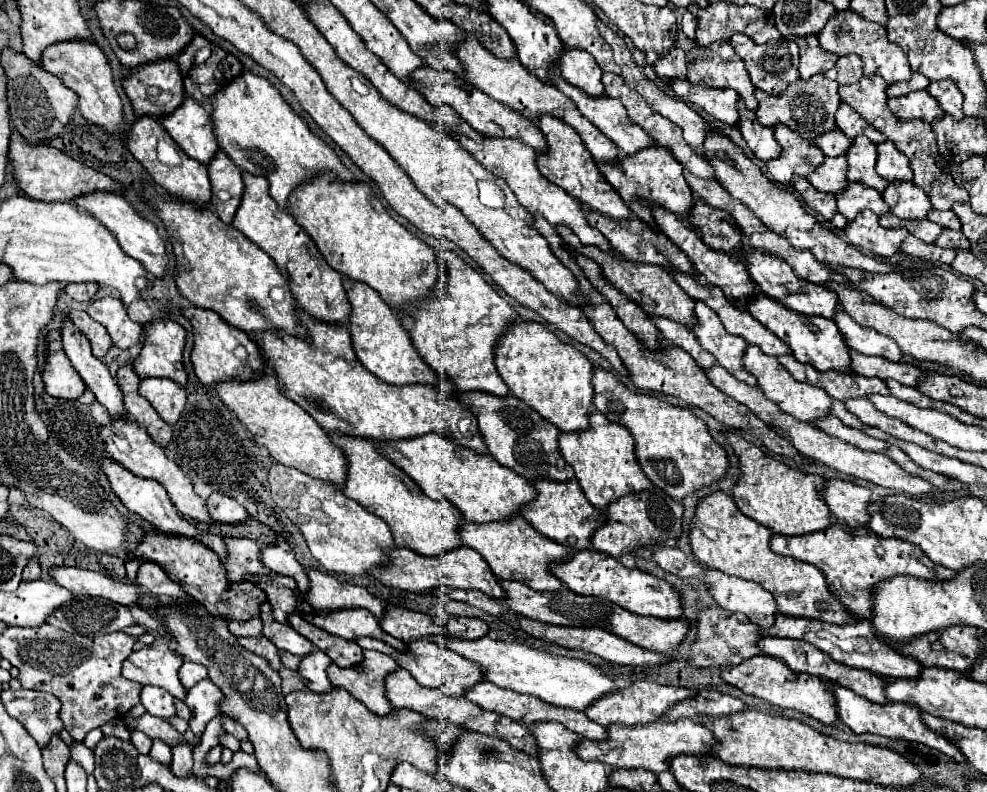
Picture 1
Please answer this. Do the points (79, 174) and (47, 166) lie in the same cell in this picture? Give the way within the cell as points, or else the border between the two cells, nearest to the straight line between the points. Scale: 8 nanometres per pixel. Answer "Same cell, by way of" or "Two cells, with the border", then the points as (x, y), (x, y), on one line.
Same cell, by way of (63, 173)

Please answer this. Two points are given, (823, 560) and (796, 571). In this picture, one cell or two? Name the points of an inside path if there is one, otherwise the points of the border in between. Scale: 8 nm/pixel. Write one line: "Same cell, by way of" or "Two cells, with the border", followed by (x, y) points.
Two cells, with the border (770, 542), (770, 550), (772, 552), (812, 564), (819, 571), (822, 571), (828, 585), (828, 590), (837, 598)

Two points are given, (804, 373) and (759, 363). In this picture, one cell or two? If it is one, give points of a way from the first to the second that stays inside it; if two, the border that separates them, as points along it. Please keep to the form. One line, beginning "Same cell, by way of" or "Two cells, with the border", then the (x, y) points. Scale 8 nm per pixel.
Two cells, with the border (776, 357), (779, 365), (784, 366), (795, 379), (798, 379), (798, 382), (807, 382), (826, 391)

